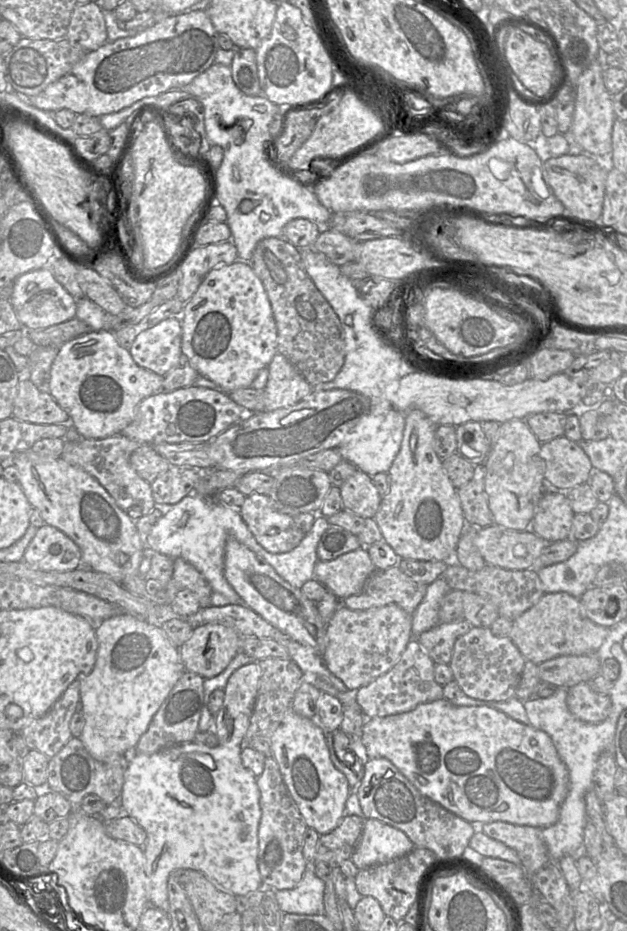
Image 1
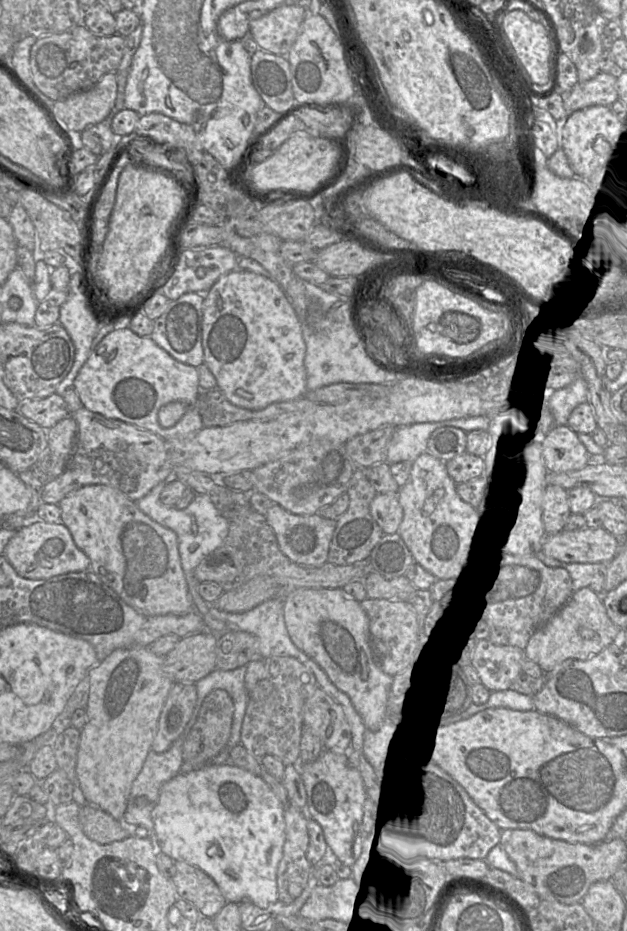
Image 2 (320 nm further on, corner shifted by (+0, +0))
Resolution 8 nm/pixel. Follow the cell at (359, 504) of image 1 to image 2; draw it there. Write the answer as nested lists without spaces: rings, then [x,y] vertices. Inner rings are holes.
[[[377,493],[369,510],[384,534],[397,532],[403,518],[403,509],[396,494]]]

